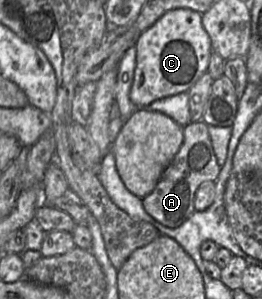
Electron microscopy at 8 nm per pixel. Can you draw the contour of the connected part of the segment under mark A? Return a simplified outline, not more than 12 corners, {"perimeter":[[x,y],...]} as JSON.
{"perimeter":[[208,125],[183,127],[183,143],[145,211],[176,228],[195,211],[199,185],[221,167]]}

